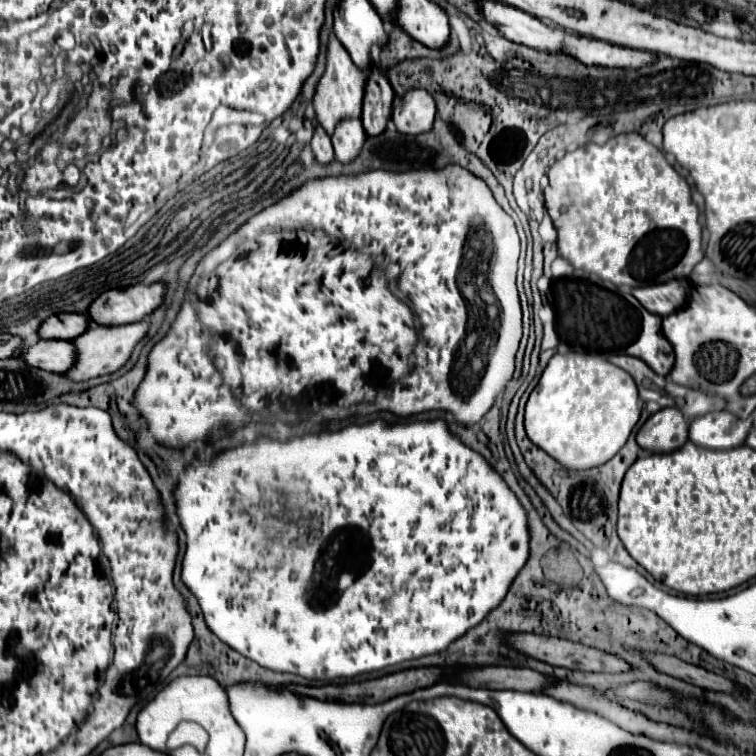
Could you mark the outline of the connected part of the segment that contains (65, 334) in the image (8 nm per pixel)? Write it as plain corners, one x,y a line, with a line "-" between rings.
59,313
49,319
45,319
37,331
41,339
73,339
75,335
81,335
81,331
87,329
89,323
85,323
85,315
79,313

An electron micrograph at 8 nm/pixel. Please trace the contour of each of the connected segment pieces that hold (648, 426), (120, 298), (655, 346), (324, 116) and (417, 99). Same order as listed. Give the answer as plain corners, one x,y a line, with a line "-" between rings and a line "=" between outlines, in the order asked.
661,409
637,431
637,443
651,453
673,453
687,443
687,419
677,409
=
131,285
101,293
89,305
89,321
95,325
127,325
143,321
163,301
165,285
=
573,271
571,277
551,281
551,303
555,309
555,331
571,351
601,355
637,357
667,377
675,355
671,343
663,337
661,317
649,313
627,287
617,287
587,271
=
329,35
325,73
321,75
321,79
315,87
315,97
313,97
315,119
321,123
321,127
325,127
327,133
333,133
333,127
345,117
357,117
359,119
363,93
365,93
365,73
361,73
361,69
351,61
349,53
339,43
339,39
335,35
=
409,89
399,107
393,107
391,121
401,133
417,135
433,127
435,101
425,89

